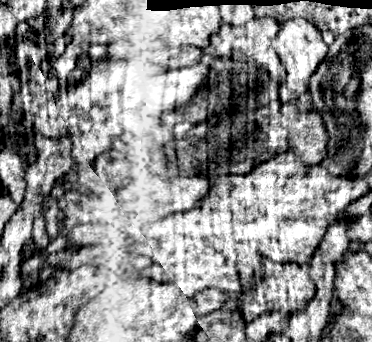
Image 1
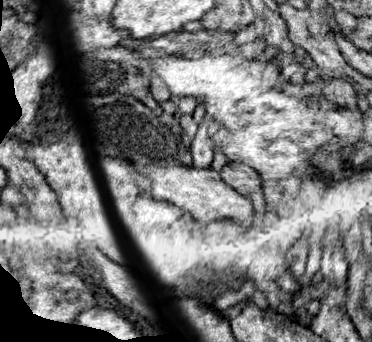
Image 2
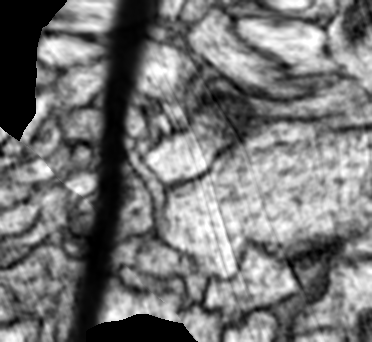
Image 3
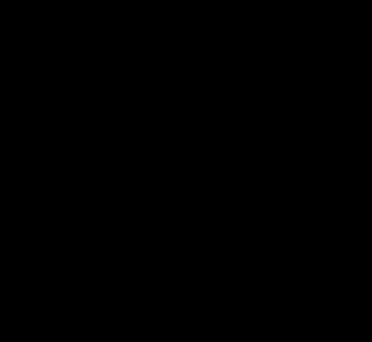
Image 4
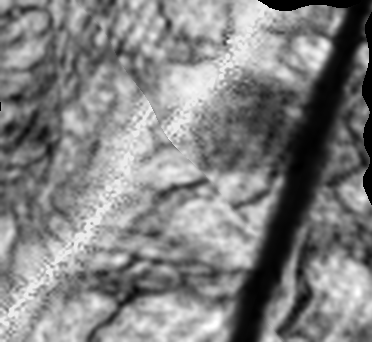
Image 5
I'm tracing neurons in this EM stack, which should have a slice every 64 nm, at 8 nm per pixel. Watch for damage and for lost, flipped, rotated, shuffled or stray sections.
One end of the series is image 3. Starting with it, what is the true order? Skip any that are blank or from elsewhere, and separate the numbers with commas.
3, 5, 1, 2

